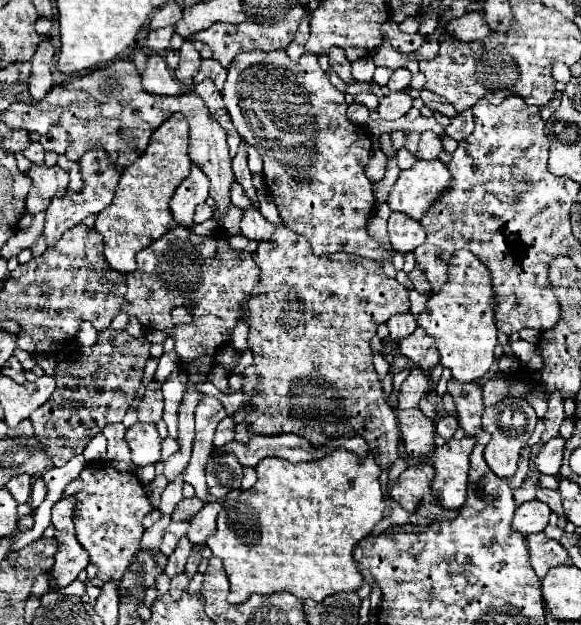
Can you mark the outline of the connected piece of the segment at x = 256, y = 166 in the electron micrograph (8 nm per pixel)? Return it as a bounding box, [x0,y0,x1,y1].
[247,147,263,173]

